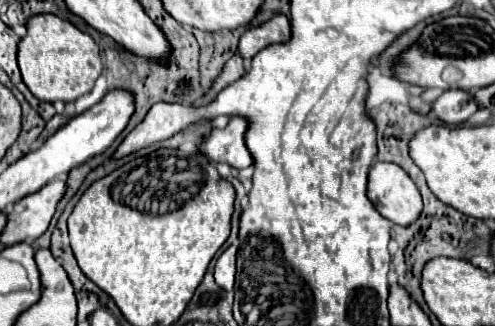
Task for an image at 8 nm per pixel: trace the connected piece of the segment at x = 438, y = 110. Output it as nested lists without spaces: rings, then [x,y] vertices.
[[[450,89],[444,91],[434,103],[432,103],[432,115],[436,115],[442,123],[448,125],[456,125],[466,121],[472,113],[478,111],[478,105],[474,101],[474,97],[466,95],[460,89]]]

